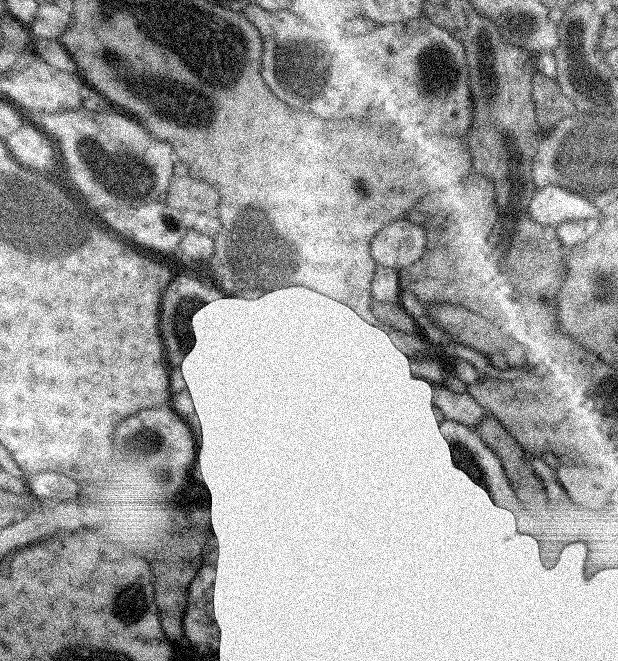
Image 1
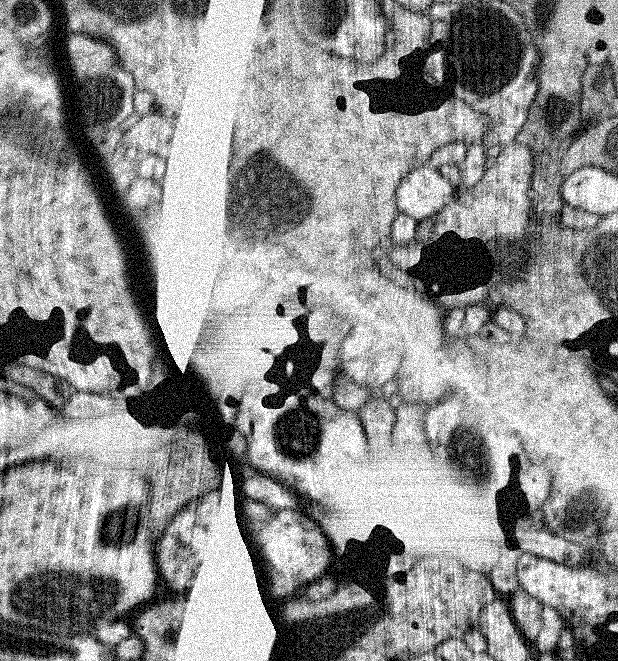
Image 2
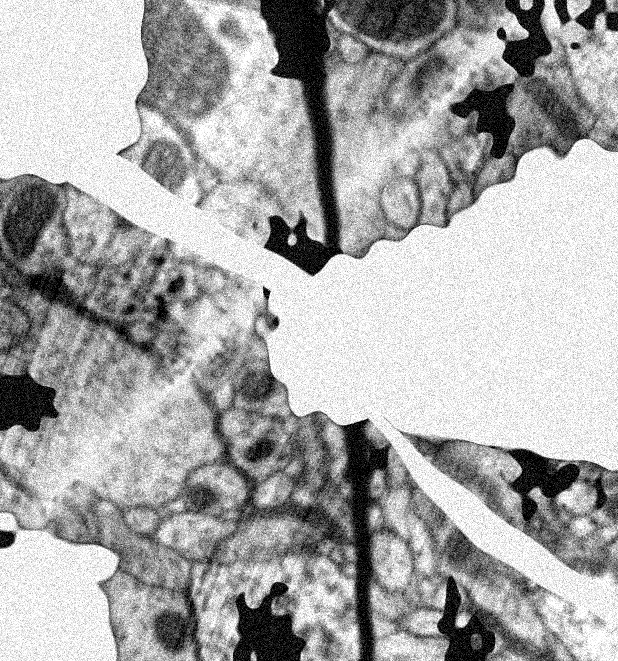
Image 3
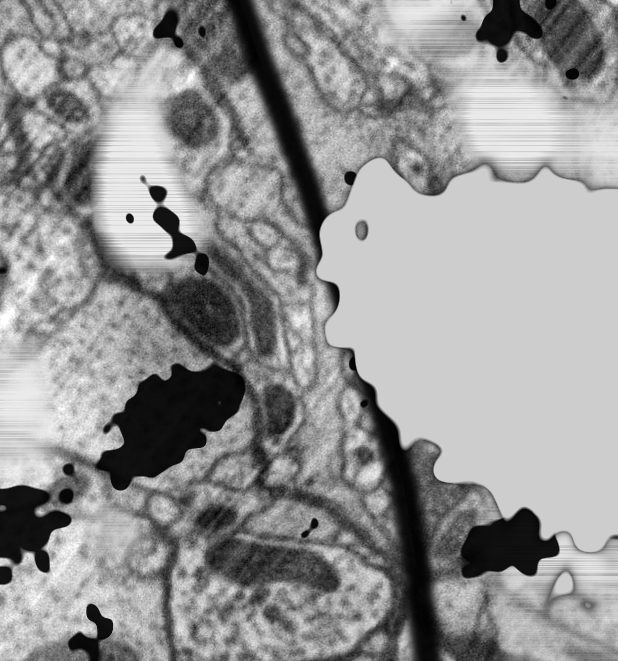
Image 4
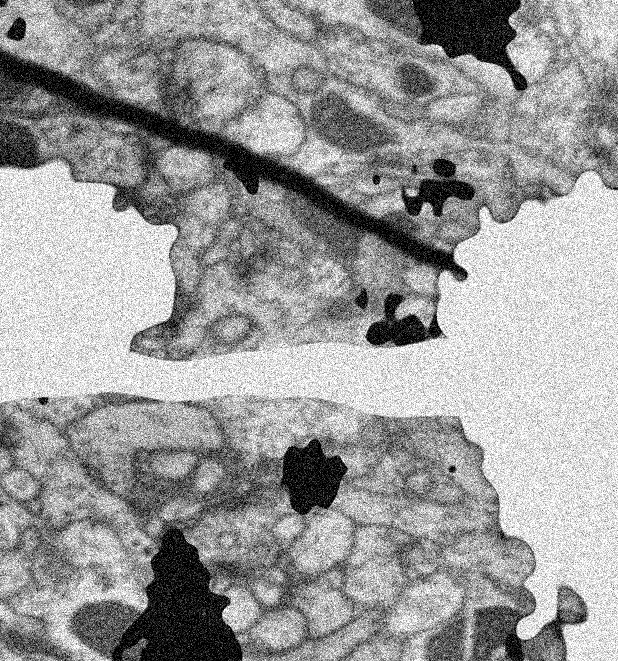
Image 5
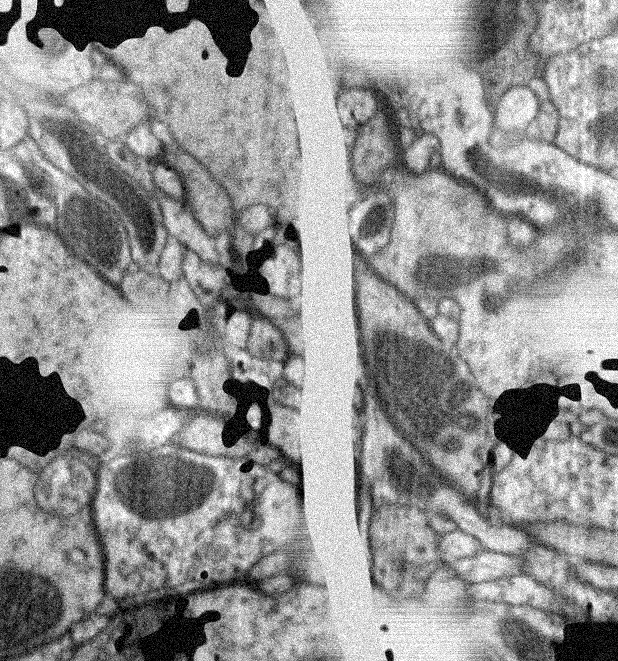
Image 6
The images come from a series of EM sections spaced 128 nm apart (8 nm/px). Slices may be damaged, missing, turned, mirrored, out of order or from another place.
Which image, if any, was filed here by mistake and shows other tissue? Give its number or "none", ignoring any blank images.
5

